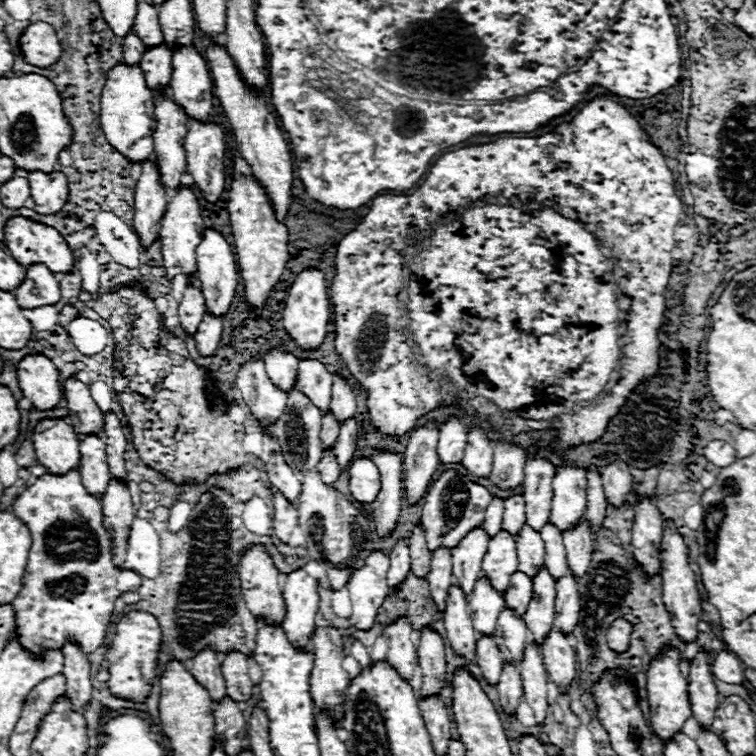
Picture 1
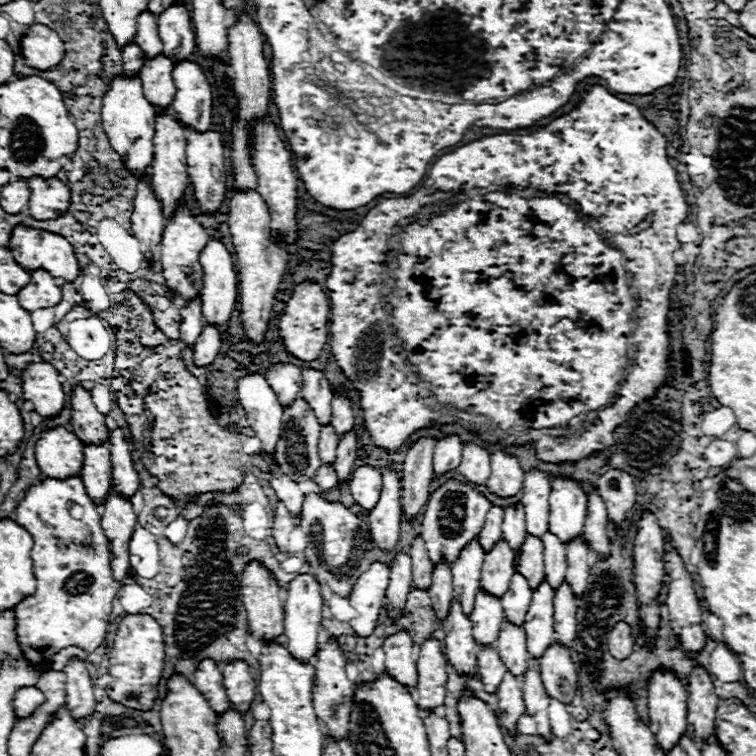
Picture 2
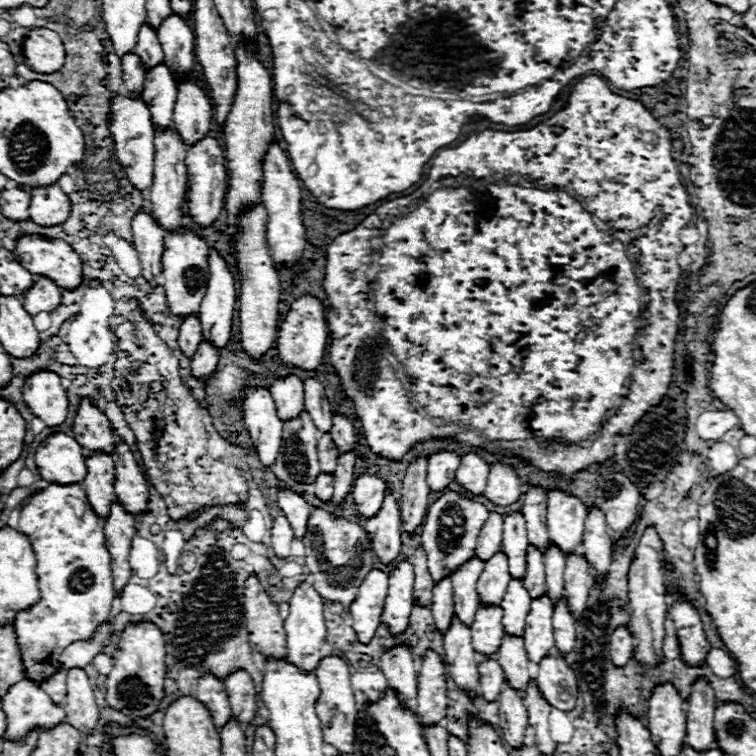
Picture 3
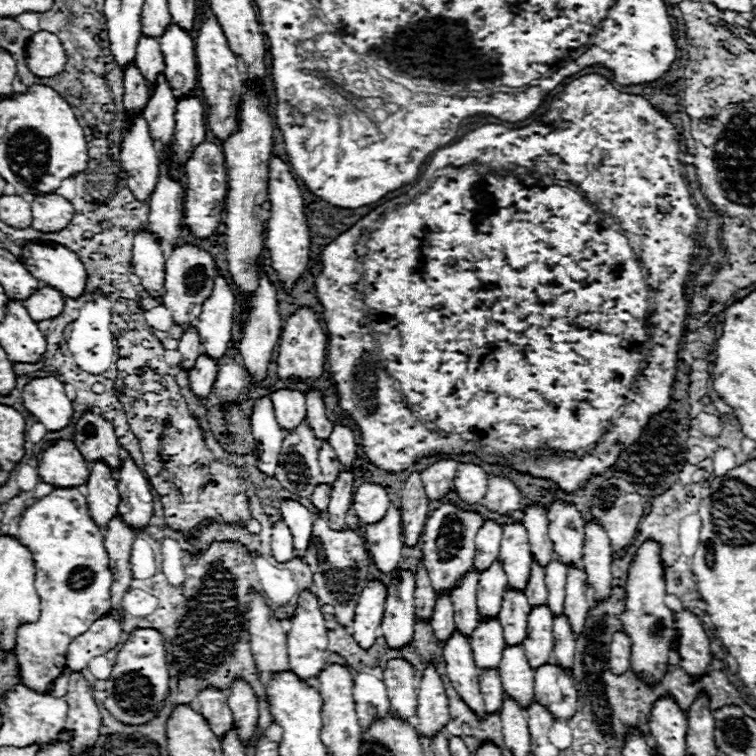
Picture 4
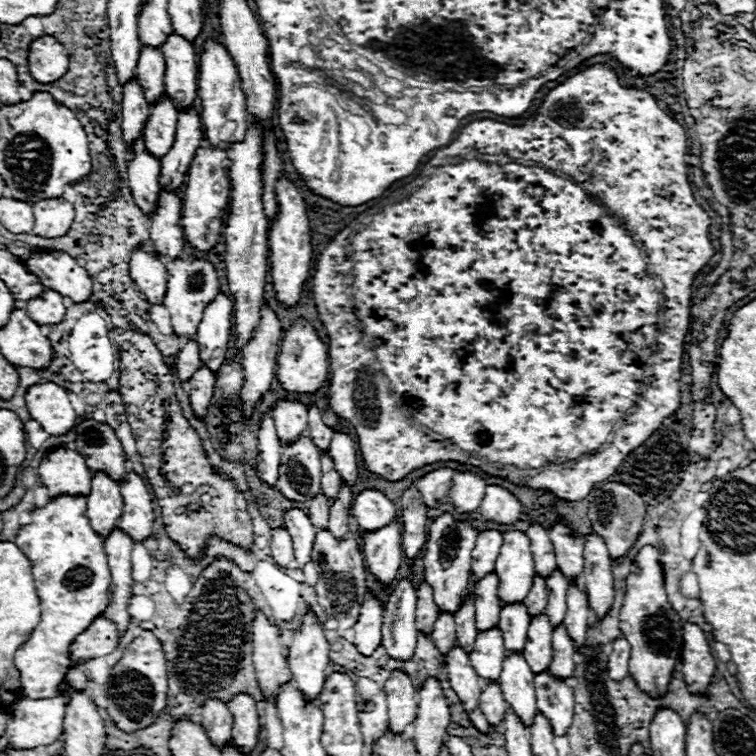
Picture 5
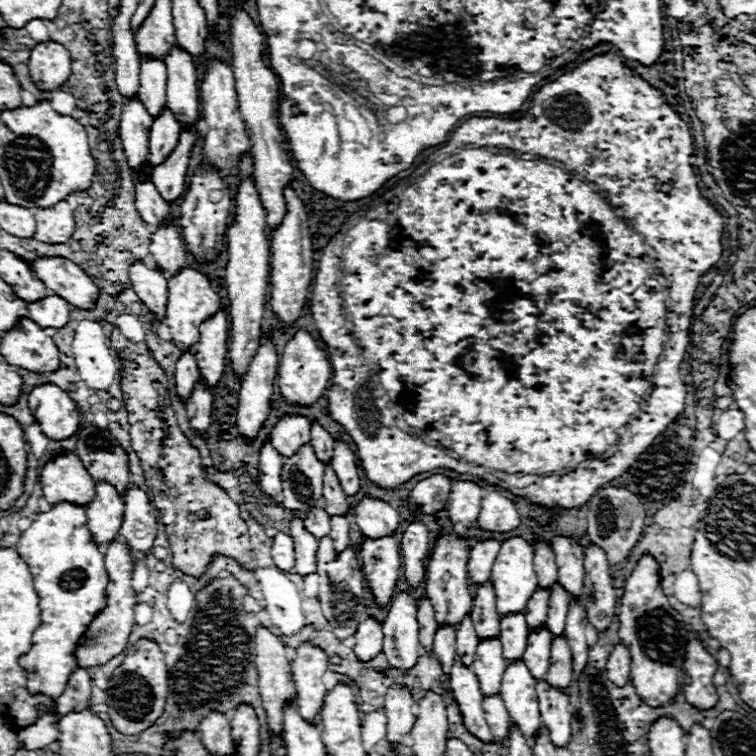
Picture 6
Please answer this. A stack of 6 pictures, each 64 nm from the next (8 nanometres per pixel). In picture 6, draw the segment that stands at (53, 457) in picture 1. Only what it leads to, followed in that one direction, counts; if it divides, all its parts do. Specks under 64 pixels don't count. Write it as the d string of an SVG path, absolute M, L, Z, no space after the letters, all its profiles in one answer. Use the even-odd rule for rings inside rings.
M62 454L62 456L56 456L54 460L50 460L40 470L40 484L42 484L44 498L50 502L50 506L54 506L56 502L72 502L74 506L86 508L94 496L94 480L88 474L88 470L84 468L84 464L80 462L80 458L74 454Z

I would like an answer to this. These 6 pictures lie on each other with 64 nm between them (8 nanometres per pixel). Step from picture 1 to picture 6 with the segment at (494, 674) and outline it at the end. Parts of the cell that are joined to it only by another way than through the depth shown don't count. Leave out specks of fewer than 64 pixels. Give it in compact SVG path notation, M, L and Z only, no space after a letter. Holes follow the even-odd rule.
M486 696L484 698L484 716L486 716L486 722L492 730L492 736L494 736L494 742L500 742L504 744L508 740L508 734L510 734L510 716L506 712L506 706L502 702L500 696Z

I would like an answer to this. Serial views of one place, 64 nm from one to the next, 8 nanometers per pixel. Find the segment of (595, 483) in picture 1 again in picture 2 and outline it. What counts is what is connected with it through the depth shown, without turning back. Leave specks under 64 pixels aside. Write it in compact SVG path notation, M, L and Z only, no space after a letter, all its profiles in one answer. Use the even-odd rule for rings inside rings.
M592 492L588 496L588 514L586 514L586 524L584 524L584 538L588 538L588 544L594 548L598 558L608 558L610 550L610 538L606 536L606 526L608 526L608 514L602 498Z

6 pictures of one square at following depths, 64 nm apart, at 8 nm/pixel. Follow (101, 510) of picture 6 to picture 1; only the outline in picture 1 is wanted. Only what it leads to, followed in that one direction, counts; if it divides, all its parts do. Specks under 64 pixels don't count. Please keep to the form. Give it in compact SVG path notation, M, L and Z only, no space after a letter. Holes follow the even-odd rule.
M82 436L80 442L80 466L84 488L90 494L102 496L108 482L112 480L108 462L106 462L106 444L98 436Z

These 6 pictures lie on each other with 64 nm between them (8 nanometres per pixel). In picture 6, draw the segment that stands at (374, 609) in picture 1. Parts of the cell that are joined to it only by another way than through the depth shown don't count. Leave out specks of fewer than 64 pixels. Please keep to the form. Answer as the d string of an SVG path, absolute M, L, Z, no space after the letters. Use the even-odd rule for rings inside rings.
M374 618L362 622L354 638L356 638L354 654L356 658L360 658L360 662L370 662L374 656L382 652L382 626Z

